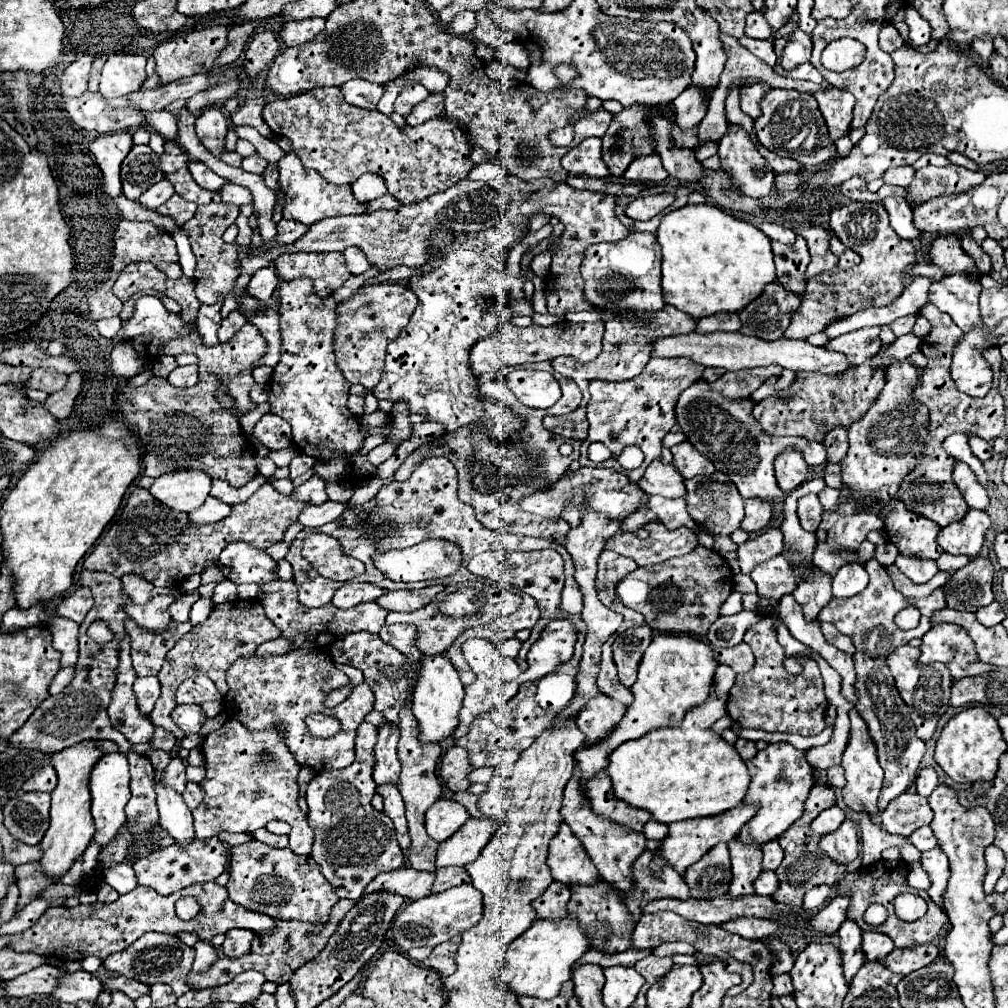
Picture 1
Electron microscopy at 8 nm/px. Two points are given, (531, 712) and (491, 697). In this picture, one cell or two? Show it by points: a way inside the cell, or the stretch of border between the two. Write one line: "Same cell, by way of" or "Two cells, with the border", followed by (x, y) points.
Two cells, with the border (456, 742), (467, 735), (471, 723), (479, 715), (505, 707), (518, 693), (519, 687), (523, 683), (537, 680)

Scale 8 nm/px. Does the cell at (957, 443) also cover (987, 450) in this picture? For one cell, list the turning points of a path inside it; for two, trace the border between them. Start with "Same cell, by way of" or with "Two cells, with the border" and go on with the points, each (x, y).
Two cells, with the border (969, 436), (969, 443), (971, 449), (973, 450), (973, 453), (975, 454), (975, 457), (978, 457), (983, 462)

